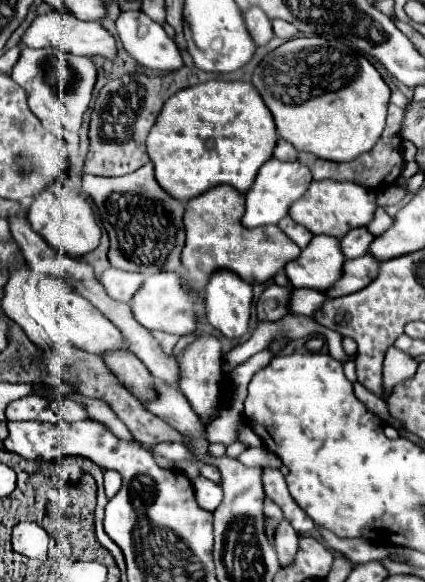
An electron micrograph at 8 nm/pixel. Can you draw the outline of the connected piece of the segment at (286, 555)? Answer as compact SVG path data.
M281 520L275 532L275 550L279 556L281 566L287 566L287 562L295 560L295 550L297 550L297 532L287 520Z

